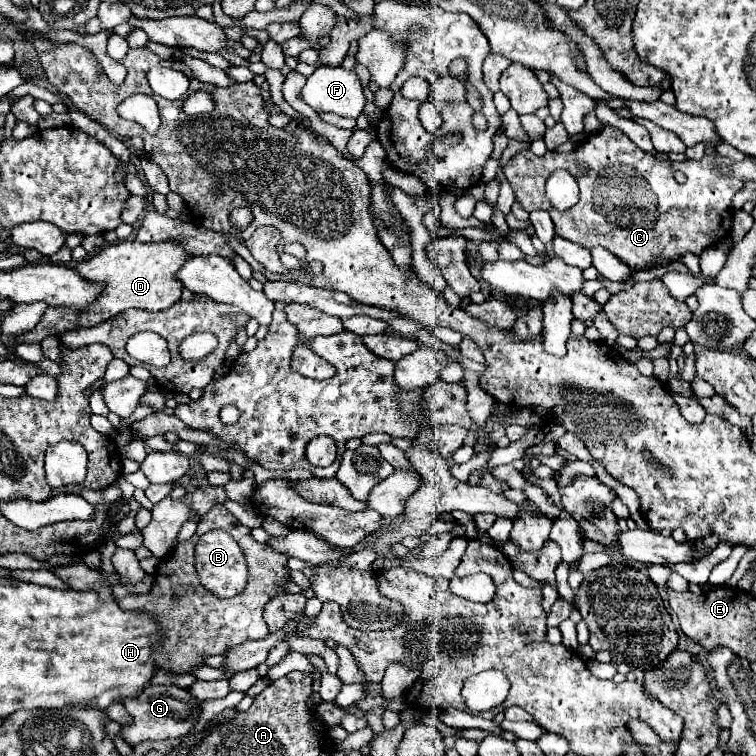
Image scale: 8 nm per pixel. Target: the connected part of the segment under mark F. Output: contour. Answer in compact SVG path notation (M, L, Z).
M318 66L314 74L308 76L302 88L302 98L316 112L334 112L344 118L358 118L366 106L366 96L362 92L358 76L342 66Z

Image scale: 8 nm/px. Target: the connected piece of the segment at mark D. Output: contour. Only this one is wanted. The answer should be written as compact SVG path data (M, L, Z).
M118 240L106 244L98 254L74 266L84 278L106 284L102 298L98 298L98 302L94 302L94 306L86 314L70 314L68 310L58 310L58 306L54 308L50 306L42 322L30 334L22 334L20 342L40 342L50 334L62 334L66 330L74 330L74 326L96 326L98 322L110 320L112 316L128 308L142 308L150 312L166 310L176 302L180 302L182 298L184 284L176 274L186 264L188 258L192 258L192 254L186 252L186 246L182 246L182 242L172 242L172 240L150 242L150 244L142 244L138 240Z

